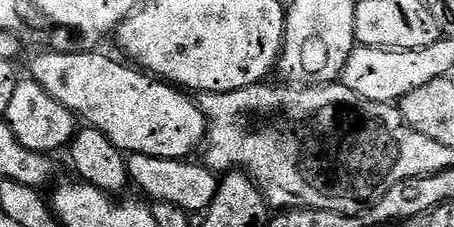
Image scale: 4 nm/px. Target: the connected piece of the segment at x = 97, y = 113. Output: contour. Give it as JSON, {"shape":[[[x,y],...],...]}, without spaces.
{"shape":[[[45,50],[42,53],[42,56],[35,57],[29,64],[28,75],[31,79],[39,86],[43,86],[43,90],[47,90],[47,94],[51,94],[55,102],[63,102],[63,106],[67,106],[67,110],[71,110],[74,116],[84,121],[88,127],[99,129],[123,153],[128,155],[141,153],[147,154],[148,157],[179,160],[194,155],[193,152],[204,145],[208,120],[200,105],[188,93],[167,82],[154,80],[136,67],[127,68],[111,57],[104,56],[104,51],[101,50],[91,52]]]}

